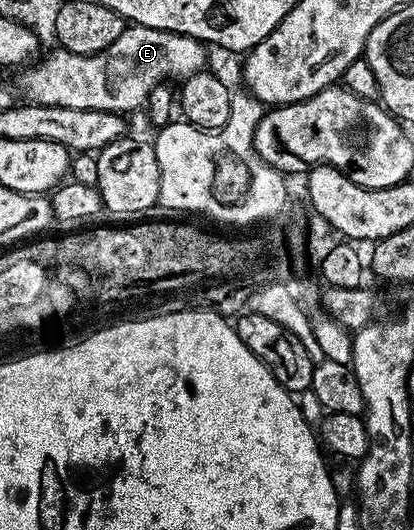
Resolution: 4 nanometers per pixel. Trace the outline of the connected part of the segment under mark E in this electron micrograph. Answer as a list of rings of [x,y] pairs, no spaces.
[[[136,23],[124,27],[113,46],[92,56],[73,54],[61,47],[56,47],[54,51],[47,57],[44,55],[36,59],[18,73],[18,91],[23,91],[28,101],[45,106],[69,106],[69,110],[128,114],[134,108],[142,109],[150,91],[171,78],[167,76],[186,78],[208,67],[208,49],[192,36],[153,30]]]

